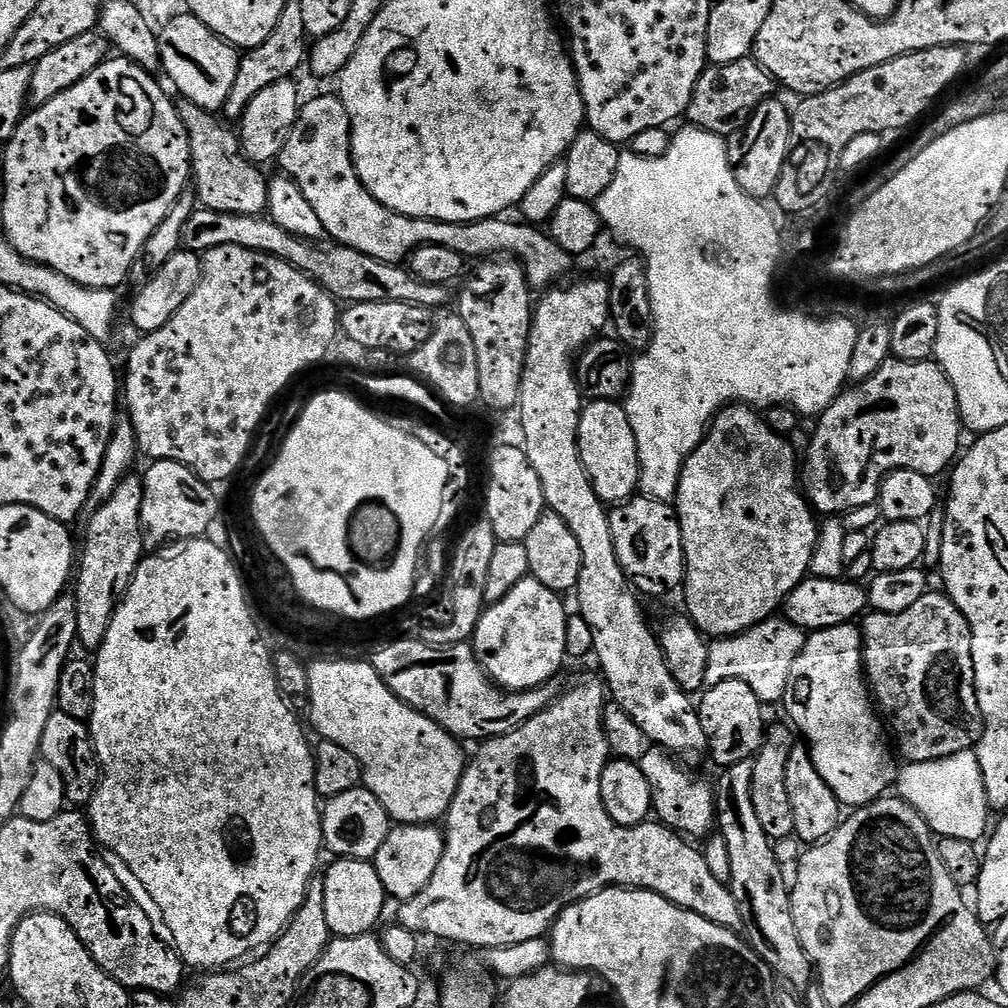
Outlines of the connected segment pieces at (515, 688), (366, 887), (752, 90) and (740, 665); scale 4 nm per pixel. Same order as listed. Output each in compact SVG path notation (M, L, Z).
M531 575L518 582L502 602L490 604L480 614L476 630L470 637L472 649L476 652L478 662L484 667L488 677L510 692L525 692L531 688L541 688L557 675L556 671L566 663L566 628L569 609L564 609L561 593L542 586Z
M336 858L331 861L328 873L322 876L324 897L326 898L326 922L333 937L367 936L380 920L384 912L386 893L382 878L378 878L375 863L367 860L345 860Z
M752 56L729 64L712 64L698 78L698 86L690 98L686 113L687 123L691 127L713 132L716 136L735 137L737 132L743 132L754 110L758 110L762 102L773 99L775 92L772 91L777 91L777 88L769 72Z
M783 618L764 620L737 636L713 639L708 646L705 685L713 688L731 680L746 682L746 686L750 686L750 690L754 690L754 694L760 699L761 705L779 705L790 682L794 658L798 658L803 650L805 639L804 629L795 628L790 621Z

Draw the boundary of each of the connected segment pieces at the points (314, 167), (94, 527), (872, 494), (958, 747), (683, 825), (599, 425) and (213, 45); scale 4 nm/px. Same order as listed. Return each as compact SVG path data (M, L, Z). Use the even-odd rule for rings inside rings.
M339 95L316 96L301 103L294 130L290 130L290 138L286 138L286 146L280 151L279 164L279 171L306 194L306 202L310 202L325 233L332 236L335 243L378 258L378 262L403 265L413 252L431 244L458 250L458 254L471 259L473 256L476 262L485 258L515 258L524 267L528 287L533 290L559 285L574 264L574 257L562 250L547 231L527 222L515 224L512 220L504 220L508 218L493 218L469 224L447 224L441 220L403 216L382 206L358 178L352 161L350 114L346 114L346 106Z
M136 474L128 476L104 505L91 513L92 517L88 520L88 529L84 532L84 549L81 552L79 549L78 571L74 576L78 618L76 638L79 647L88 651L85 653L94 654L102 646L116 608L128 592L140 561L146 555L144 530L140 527L143 497L143 479Z
M890 358L870 378L845 387L836 401L815 421L808 457L802 460L802 491L817 513L847 514L880 498L880 484L898 470L914 470L923 476L947 473L961 455L962 421L958 398L950 378L935 359L906 362Z
M929 590L902 614L869 611L862 620L862 639L866 683L887 731L894 740L896 735L899 755L904 755L907 763L934 762L975 749L984 733L984 719L974 682L972 635L966 618L947 594Z
M659 746L649 747L646 754L638 761L642 774L646 774L646 782L650 782L652 791L652 812L655 819L665 828L679 832L685 838L701 836L707 838L713 835L716 822L716 794L711 783L704 780L691 780L677 757L665 752Z
M593 400L585 403L580 410L578 422L578 450L582 458L582 466L592 480L598 498L605 505L615 506L632 499L640 487L640 459L638 458L638 442L634 438L634 426L630 426L630 418L623 403L614 400Z
M191 14L176 18L158 35L162 72L172 79L173 86L180 91L179 95L194 102L194 106L219 113L226 98L230 98L234 78L238 78L241 53L222 37L215 36L197 16Z

